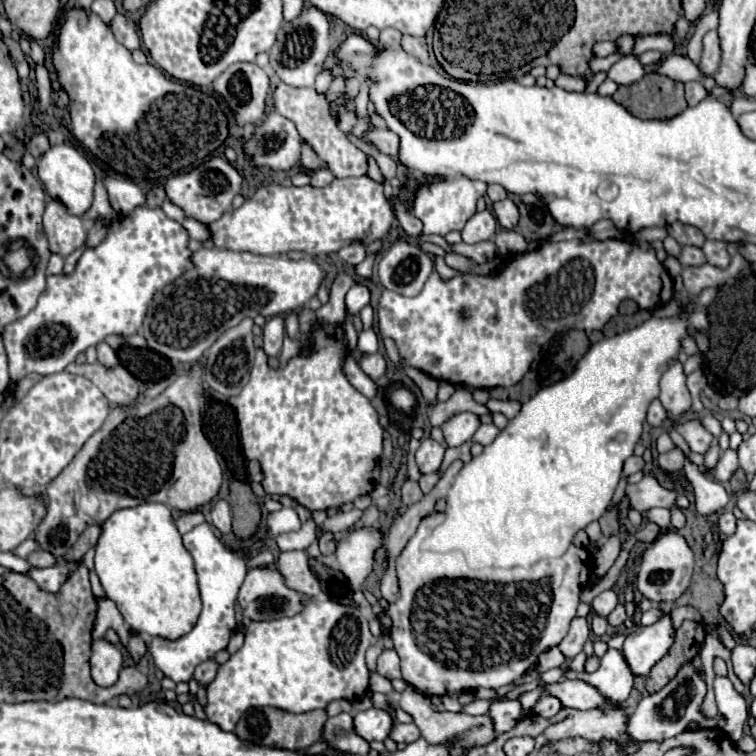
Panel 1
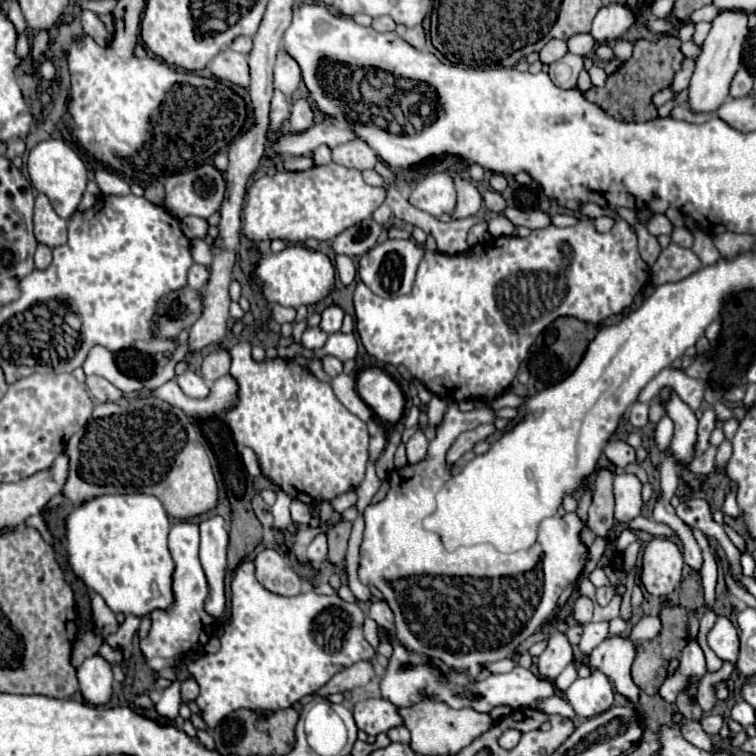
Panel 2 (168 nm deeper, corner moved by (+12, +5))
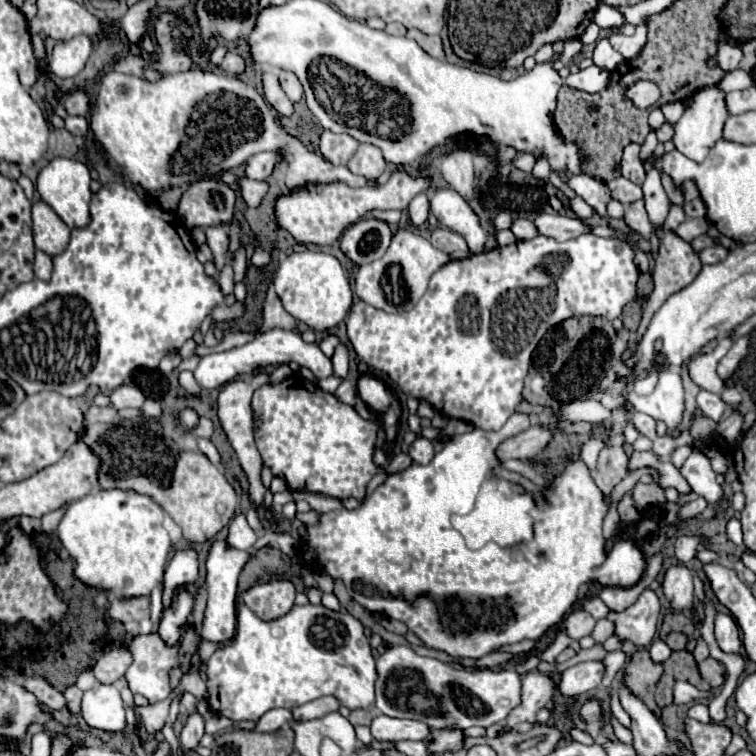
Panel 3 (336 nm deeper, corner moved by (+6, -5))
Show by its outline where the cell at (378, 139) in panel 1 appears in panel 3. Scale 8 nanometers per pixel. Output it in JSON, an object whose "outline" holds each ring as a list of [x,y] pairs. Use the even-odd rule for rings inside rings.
{"outline":[[[262,152],[262,154],[256,154],[254,158],[248,160],[246,164],[246,176],[252,178],[252,180],[266,180],[270,174],[272,174],[272,168],[278,160],[278,154],[274,152]]]}

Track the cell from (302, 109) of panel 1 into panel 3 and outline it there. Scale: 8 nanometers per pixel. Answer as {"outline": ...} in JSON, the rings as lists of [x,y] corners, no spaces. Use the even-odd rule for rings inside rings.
{"outline":[[[360,144],[354,158],[348,162],[348,168],[350,168],[350,172],[360,174],[366,180],[374,182],[386,170],[386,160],[382,158],[382,150],[378,146]]]}

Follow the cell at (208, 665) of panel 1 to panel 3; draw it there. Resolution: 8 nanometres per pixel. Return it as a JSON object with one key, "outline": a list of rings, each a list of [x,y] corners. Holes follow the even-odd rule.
{"outline":[[[194,712],[194,714],[190,714],[190,718],[188,718],[188,722],[186,722],[186,726],[184,726],[182,734],[180,734],[182,750],[184,752],[194,750],[200,744],[202,736],[204,736],[204,720],[202,720],[202,716],[198,712]]]}

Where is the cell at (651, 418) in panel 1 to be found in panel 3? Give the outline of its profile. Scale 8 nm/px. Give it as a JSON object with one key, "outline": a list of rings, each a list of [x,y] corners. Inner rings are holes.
{"outline":[[[634,414],[632,420],[634,420],[634,426],[640,430],[640,434],[650,436],[650,438],[656,436],[656,420],[652,416],[648,416],[648,414]]]}

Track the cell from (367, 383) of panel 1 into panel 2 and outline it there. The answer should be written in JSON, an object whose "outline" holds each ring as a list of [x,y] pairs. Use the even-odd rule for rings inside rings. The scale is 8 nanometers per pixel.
{"outline":[[[324,356],[322,358],[322,364],[324,364],[324,370],[326,370],[326,374],[328,376],[338,376],[338,374],[342,374],[342,362],[338,360],[338,358],[334,358],[334,356]]]}

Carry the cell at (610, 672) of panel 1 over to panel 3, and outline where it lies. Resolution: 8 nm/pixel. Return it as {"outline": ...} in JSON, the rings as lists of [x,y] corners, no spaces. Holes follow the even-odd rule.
{"outline":[[[588,700],[582,706],[582,716],[584,716],[590,732],[600,732],[600,726],[602,726],[602,710],[600,710],[600,704],[598,702]]]}

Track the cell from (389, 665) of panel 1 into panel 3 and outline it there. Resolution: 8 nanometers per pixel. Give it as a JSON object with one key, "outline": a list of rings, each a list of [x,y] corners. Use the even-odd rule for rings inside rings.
{"outline":[[[324,696],[324,698],[318,698],[314,702],[308,702],[308,704],[302,704],[302,706],[296,706],[292,710],[292,718],[296,722],[306,722],[306,720],[316,720],[316,718],[322,718],[330,712],[336,712],[340,708],[338,700],[332,698],[332,696]]]}

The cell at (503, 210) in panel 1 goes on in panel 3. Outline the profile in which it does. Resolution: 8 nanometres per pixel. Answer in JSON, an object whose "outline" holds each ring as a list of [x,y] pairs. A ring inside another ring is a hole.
{"outline":[[[542,214],[536,218],[536,226],[538,226],[540,234],[550,236],[558,242],[592,232],[592,226],[586,224],[584,220],[568,218],[568,216],[560,216],[560,214]]]}

